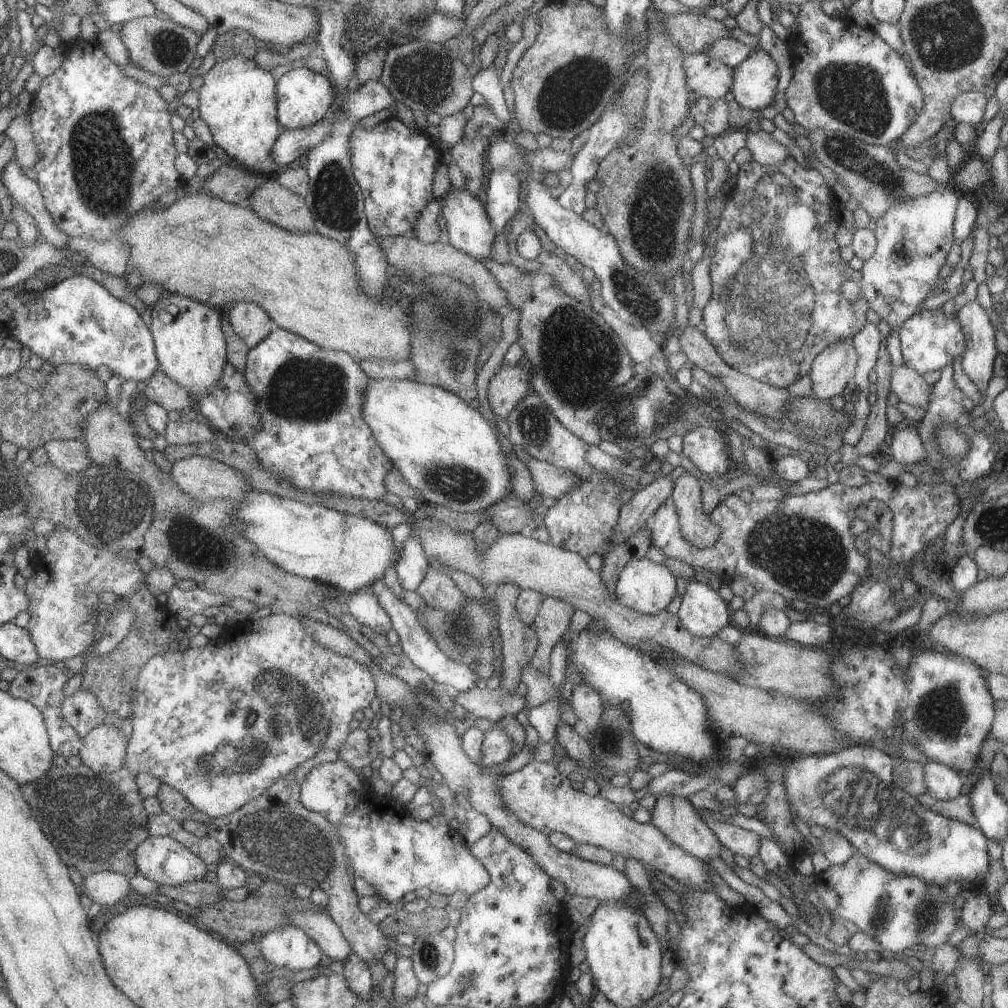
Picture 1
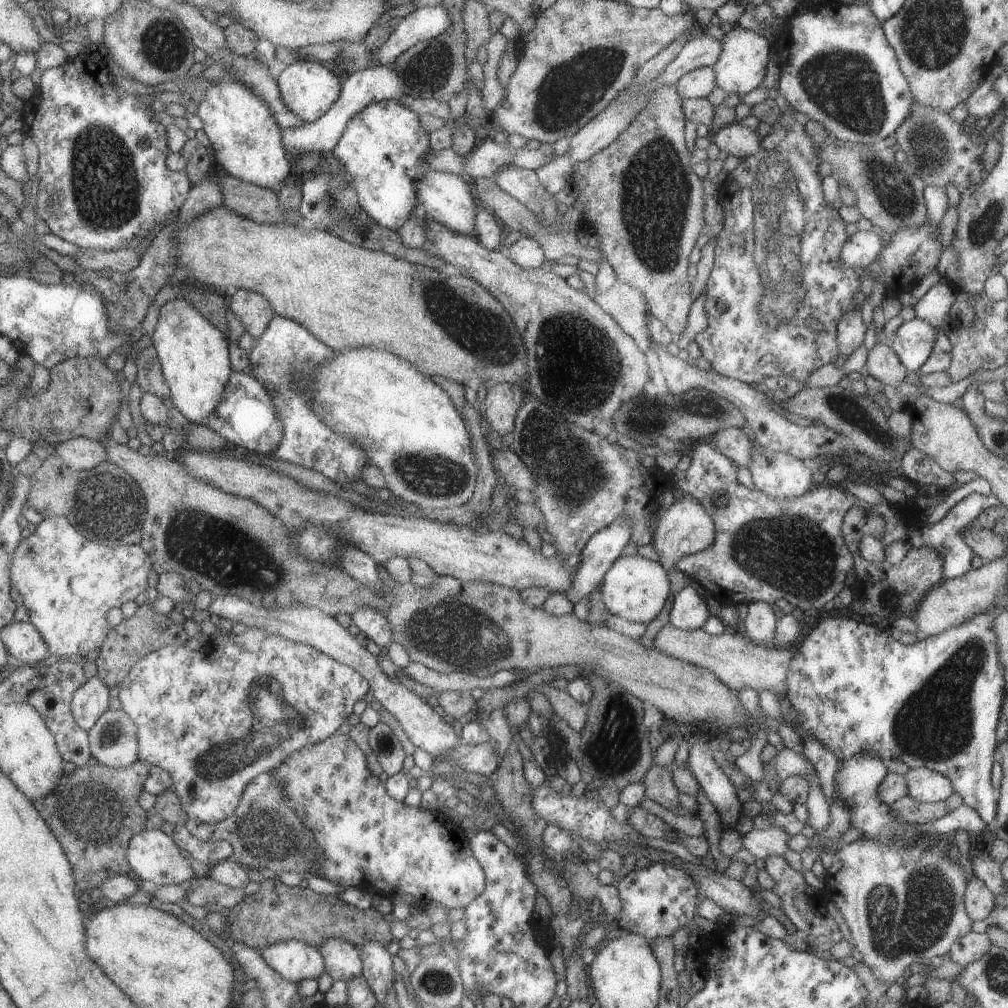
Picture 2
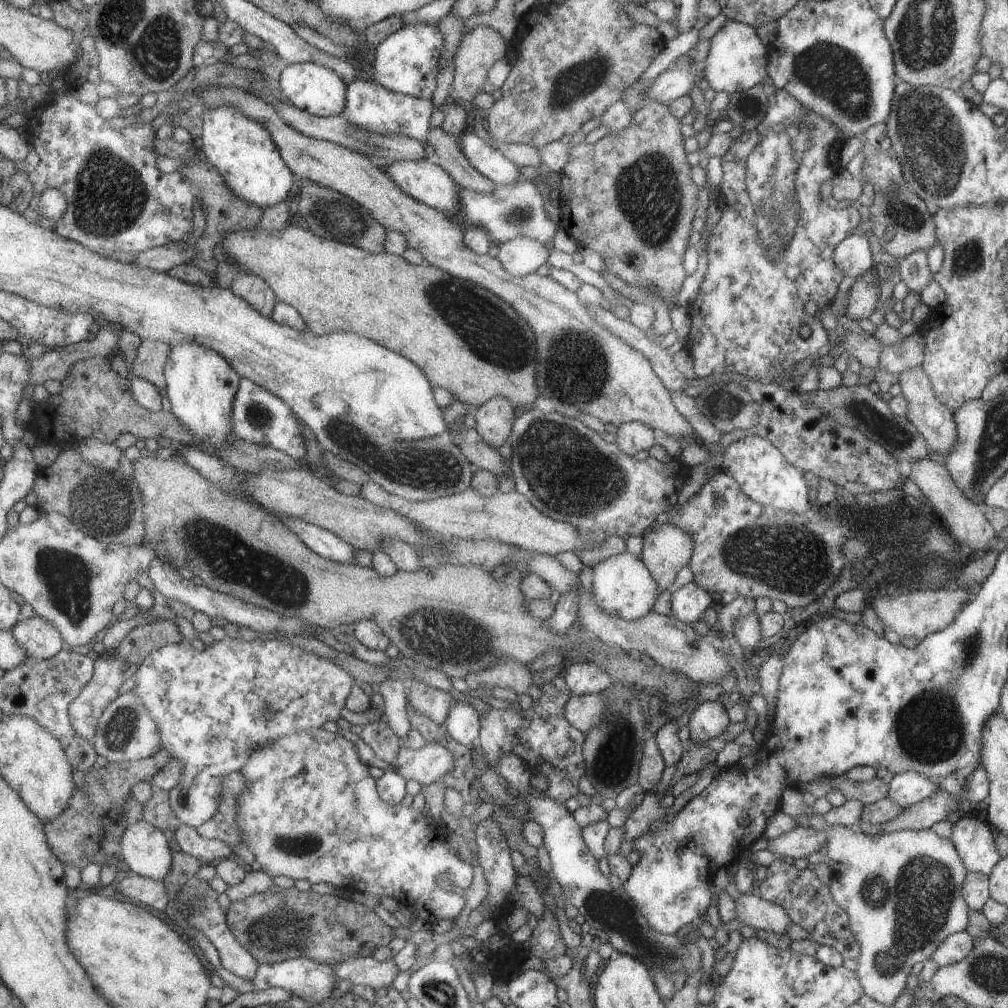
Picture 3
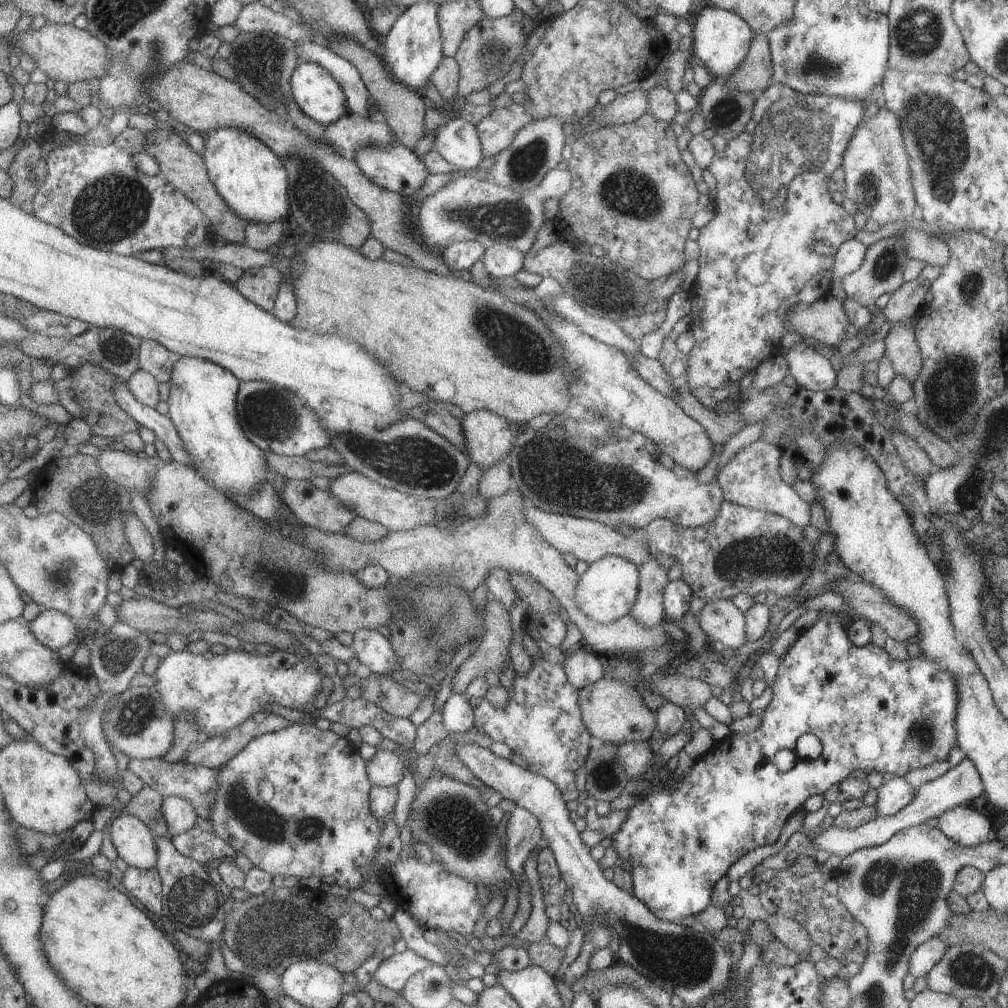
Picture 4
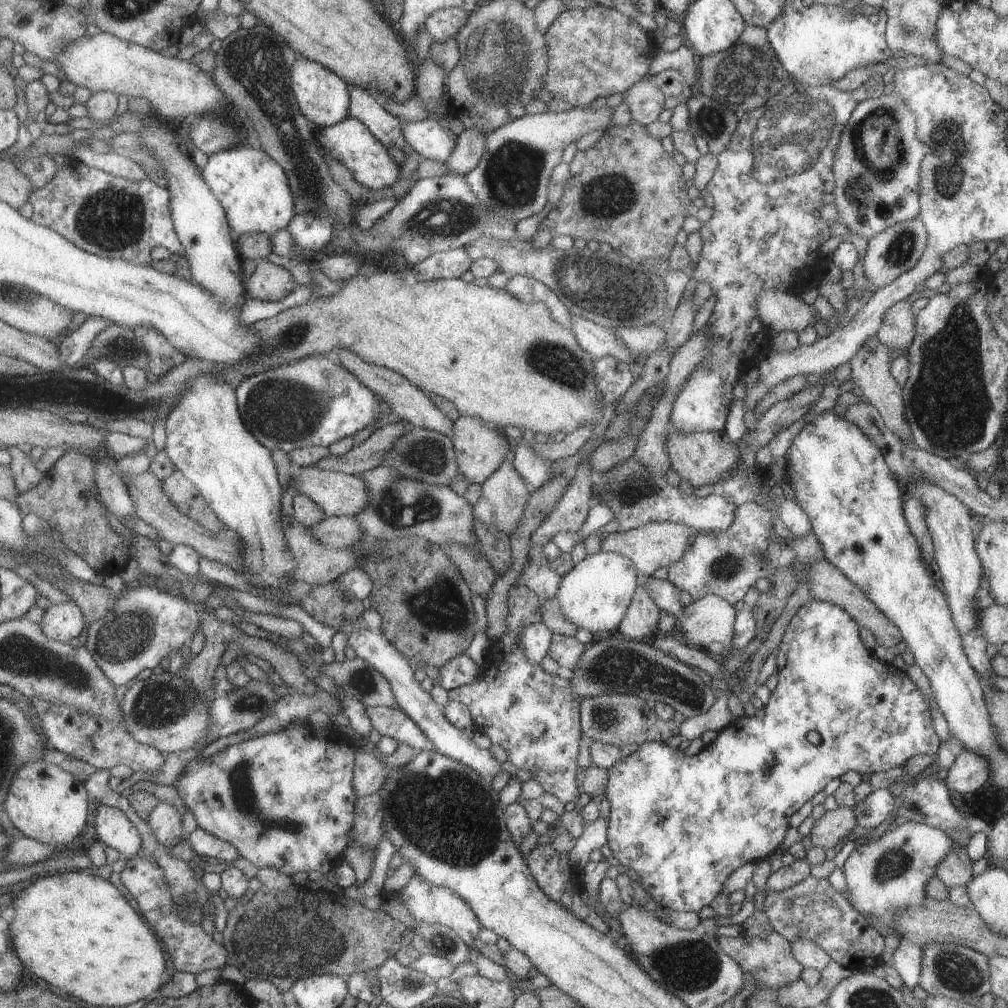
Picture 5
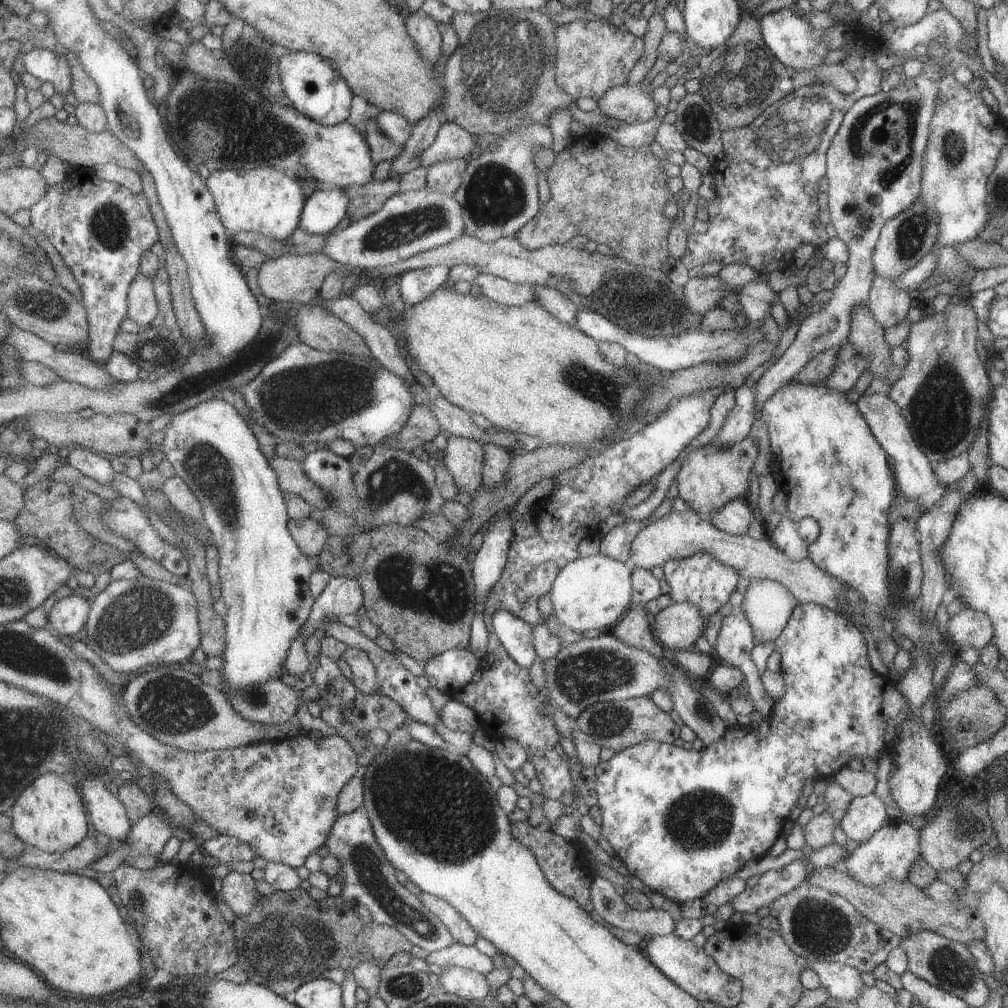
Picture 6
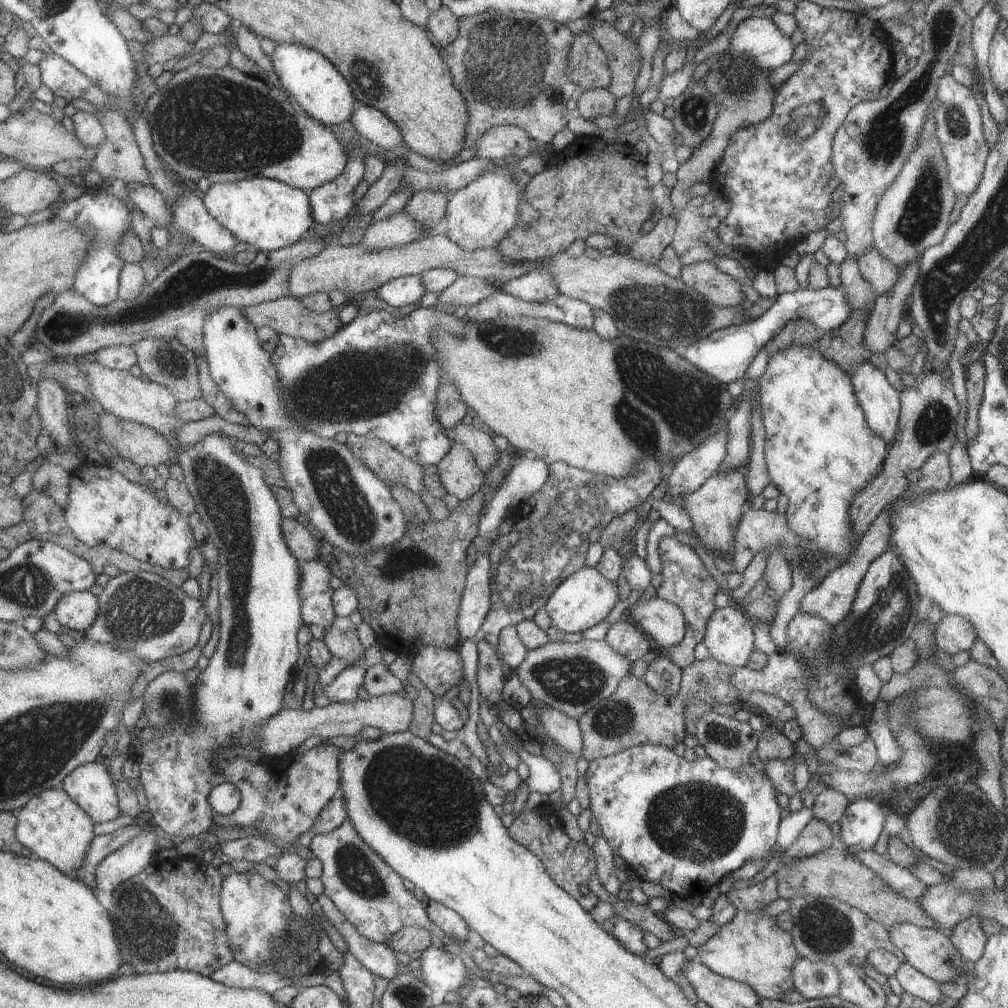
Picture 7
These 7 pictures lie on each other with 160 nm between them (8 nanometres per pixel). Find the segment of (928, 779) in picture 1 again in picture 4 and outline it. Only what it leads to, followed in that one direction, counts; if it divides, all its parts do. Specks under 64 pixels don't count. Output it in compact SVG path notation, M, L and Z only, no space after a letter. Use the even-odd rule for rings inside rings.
M891 778L876 789L874 809L876 817L888 817L898 813L912 801L912 786L903 778Z

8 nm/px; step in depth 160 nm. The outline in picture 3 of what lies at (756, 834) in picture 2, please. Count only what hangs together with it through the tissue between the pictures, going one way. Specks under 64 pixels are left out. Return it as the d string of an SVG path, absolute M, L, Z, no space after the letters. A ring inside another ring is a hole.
M796 826L790 832L783 833L775 839L769 839L768 850L776 857L789 856L792 859L806 858L826 844L828 830L816 831L811 827Z

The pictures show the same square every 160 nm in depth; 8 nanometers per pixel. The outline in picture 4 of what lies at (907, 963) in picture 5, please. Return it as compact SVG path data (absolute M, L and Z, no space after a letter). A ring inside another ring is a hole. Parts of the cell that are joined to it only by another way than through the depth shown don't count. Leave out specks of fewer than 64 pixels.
M936 936L925 939L908 956L906 972L915 979L926 975L948 946Z

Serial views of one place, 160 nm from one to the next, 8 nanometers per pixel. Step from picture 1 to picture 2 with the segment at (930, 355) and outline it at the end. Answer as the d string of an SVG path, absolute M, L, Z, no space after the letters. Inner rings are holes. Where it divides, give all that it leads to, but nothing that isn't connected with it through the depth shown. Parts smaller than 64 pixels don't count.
M917 317L895 329L890 346L907 371L921 369L927 360L936 332Z

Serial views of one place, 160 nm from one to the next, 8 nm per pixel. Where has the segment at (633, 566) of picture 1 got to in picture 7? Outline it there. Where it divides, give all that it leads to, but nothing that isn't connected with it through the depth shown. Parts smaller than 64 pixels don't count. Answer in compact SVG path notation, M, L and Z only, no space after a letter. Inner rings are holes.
M584 566L560 582L542 607L551 626L564 633L580 633L605 620L605 616L617 602L616 590L615 583L611 584L596 568Z

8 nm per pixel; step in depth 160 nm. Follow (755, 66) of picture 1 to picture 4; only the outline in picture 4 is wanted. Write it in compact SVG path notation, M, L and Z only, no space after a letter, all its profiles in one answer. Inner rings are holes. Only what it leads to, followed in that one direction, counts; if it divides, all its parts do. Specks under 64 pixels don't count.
M707 1L707 4L702 5L694 18L690 34L692 43L689 48L703 62L709 74L714 78L723 78L739 66L747 54L753 33L736 12L716 7Z

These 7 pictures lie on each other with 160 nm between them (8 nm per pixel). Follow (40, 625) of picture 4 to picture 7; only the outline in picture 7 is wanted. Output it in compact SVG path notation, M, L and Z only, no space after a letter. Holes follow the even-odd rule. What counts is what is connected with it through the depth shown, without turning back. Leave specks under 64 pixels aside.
M89 590L64 594L55 605L54 617L60 626L73 630L87 630L95 620L98 598Z

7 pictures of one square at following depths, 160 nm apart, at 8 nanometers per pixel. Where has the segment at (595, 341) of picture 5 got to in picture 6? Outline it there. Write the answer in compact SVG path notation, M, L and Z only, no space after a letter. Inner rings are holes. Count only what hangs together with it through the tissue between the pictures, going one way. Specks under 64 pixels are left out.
M545 285L533 287L532 292L534 293L534 302L544 308L545 312L561 322L574 325L577 306L565 298L564 294Z

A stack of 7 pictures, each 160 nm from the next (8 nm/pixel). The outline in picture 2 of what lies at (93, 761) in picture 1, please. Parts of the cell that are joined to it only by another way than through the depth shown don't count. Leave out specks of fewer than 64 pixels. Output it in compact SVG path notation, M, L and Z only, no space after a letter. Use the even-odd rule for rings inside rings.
M105 709L88 730L88 747L101 765L123 768L138 760L136 726L123 709Z

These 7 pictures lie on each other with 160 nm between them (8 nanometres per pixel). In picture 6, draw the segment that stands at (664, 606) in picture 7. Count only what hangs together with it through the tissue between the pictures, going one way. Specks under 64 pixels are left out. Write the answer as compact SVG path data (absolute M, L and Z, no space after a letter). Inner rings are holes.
M673 603L654 616L655 639L661 645L676 651L694 648L695 640L703 636L709 619L699 616L691 603Z

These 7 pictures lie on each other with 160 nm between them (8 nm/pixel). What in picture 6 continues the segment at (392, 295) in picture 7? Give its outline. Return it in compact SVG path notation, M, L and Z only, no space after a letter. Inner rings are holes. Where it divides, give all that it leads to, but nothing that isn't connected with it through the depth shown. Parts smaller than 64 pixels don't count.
M435 265L424 269L404 272L399 276L399 296L404 304L412 307L429 296L436 288L442 286L448 278L448 268Z

